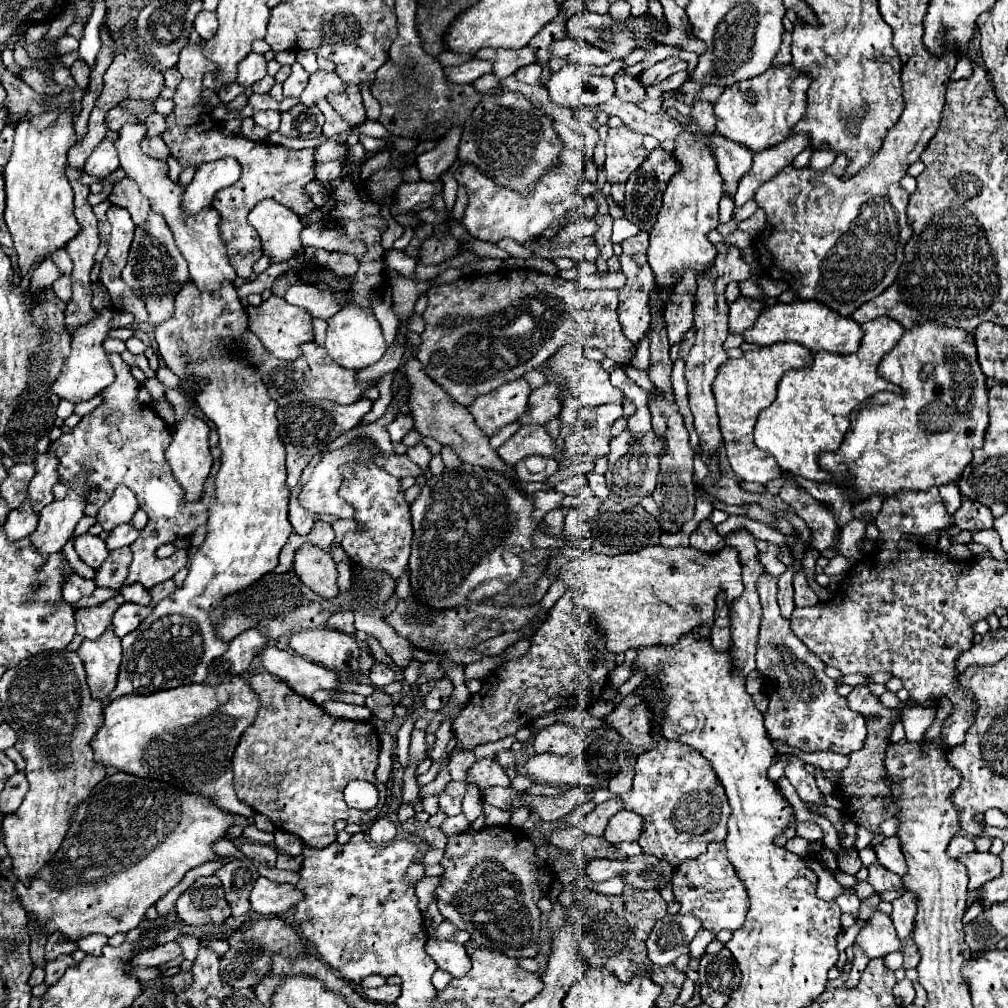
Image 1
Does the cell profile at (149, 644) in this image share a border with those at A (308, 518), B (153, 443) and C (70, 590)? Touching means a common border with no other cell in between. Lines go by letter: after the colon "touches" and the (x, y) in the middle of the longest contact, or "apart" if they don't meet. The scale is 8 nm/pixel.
A: touches (288, 512)
B: touches (214, 497)
C: apart

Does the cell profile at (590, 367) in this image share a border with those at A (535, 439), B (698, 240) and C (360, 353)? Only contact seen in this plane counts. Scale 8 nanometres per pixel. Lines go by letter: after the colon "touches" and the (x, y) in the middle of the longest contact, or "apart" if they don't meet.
A: apart
B: apart
C: apart

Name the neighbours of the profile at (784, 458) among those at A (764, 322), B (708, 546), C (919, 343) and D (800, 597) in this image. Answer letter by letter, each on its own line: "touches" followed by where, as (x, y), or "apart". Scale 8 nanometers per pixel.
A: touches (843, 353)
B: apart
C: touches (860, 404)
D: apart

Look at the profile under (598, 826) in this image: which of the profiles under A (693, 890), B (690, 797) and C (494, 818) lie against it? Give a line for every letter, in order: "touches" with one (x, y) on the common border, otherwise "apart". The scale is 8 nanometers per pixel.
A: apart
B: touches (622, 802)
C: apart

